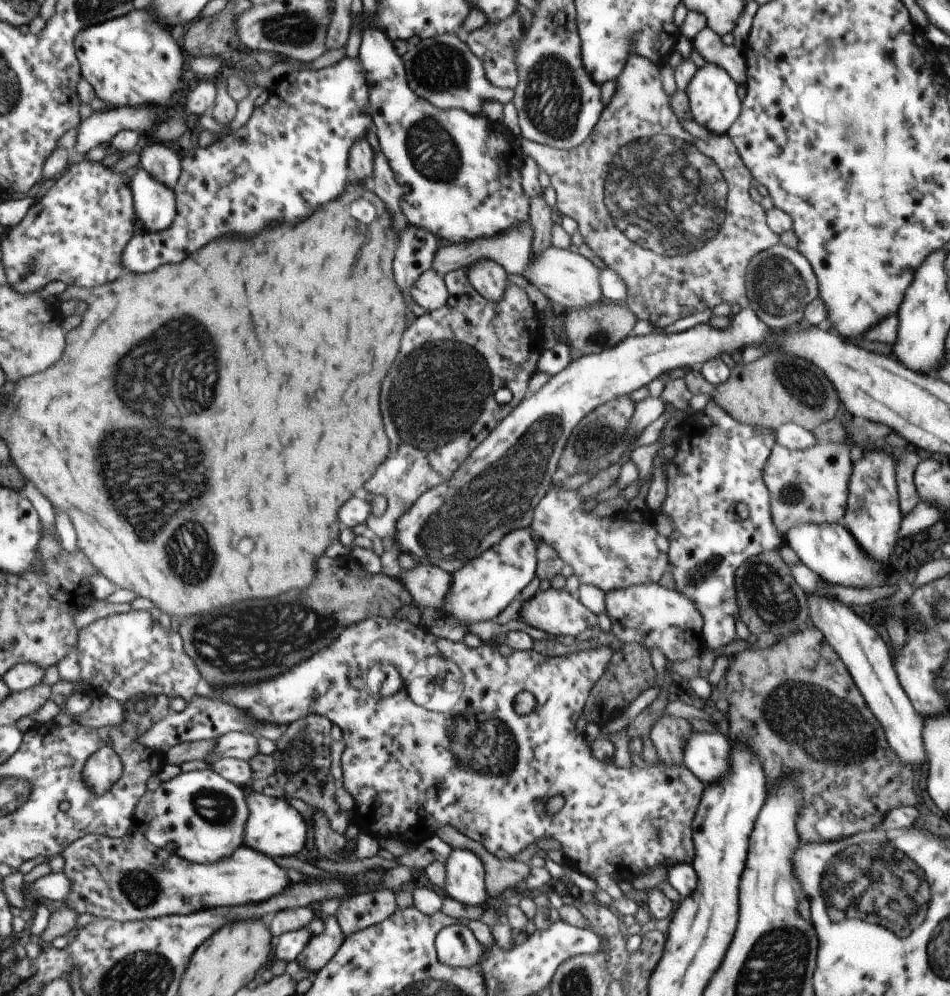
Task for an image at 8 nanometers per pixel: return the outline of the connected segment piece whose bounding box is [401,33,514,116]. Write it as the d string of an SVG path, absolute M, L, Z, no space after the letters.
M457 33L420 39L418 44L409 46L401 57L410 90L436 108L460 109L476 116L486 114L482 111L482 104L486 100L505 105L513 99L513 89L494 86L486 78L482 59L469 49L464 38Z

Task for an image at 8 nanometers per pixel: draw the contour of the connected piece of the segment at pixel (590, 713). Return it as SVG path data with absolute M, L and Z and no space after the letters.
M601 631L596 646L606 645L612 648L613 655L603 677L594 685L585 707L584 718L588 723L602 727L606 722L616 719L626 711L626 708L651 686L658 682L656 671L652 667L649 650L638 643L623 643L612 631Z

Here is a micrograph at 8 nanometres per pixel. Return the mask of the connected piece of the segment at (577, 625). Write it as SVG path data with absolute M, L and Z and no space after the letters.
M554 587L538 590L527 601L521 601L519 618L517 620L526 622L538 630L543 630L546 634L552 634L552 636L570 634L571 637L578 637L584 632L589 633L593 626L598 623L597 616L589 608L586 608L577 597L572 597L566 588L555 589Z

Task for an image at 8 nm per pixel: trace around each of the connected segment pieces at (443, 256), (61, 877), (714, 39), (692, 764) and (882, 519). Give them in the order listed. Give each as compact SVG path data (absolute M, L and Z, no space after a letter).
M520 223L517 227L510 227L509 231L501 232L501 235L493 238L476 239L468 243L456 243L446 247L440 247L434 257L431 268L440 276L456 269L466 269L480 259L492 259L497 262L507 274L521 274L525 272L528 261L531 258L533 243L533 228L531 223Z
M50 873L23 888L23 897L30 898L32 902L39 900L65 900L70 892L71 882L64 873Z
M704 27L694 38L693 49L697 50L707 63L723 68L738 85L744 85L747 81L747 64L741 50L734 44L727 45L710 27Z
M694 731L686 737L684 762L686 768L704 784L714 784L726 778L730 772L731 744L727 736L721 733L705 733Z
M878 451L864 452L862 458L853 463L852 476L849 482L849 497L845 521L852 532L852 536L858 540L858 544L876 560L888 560L892 554L896 540L898 540L898 528L902 522L902 512L898 508L898 488L896 488L896 474L894 474L894 460Z

